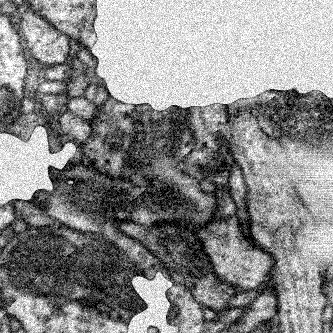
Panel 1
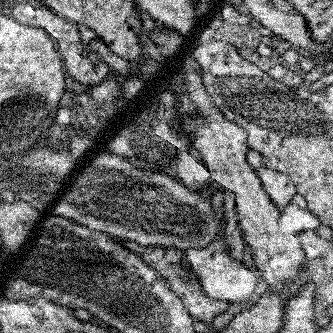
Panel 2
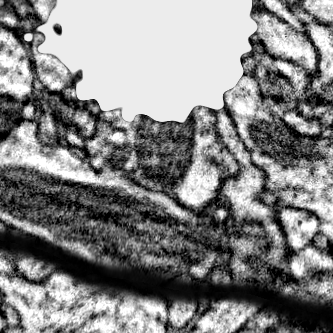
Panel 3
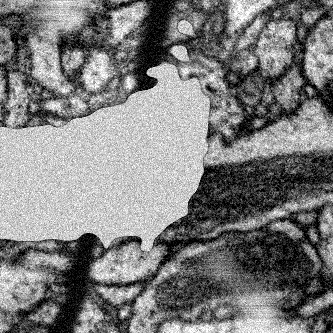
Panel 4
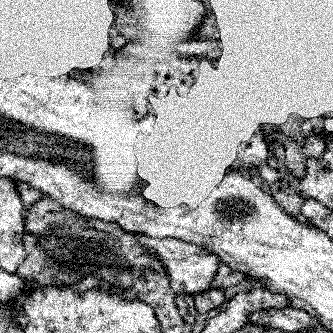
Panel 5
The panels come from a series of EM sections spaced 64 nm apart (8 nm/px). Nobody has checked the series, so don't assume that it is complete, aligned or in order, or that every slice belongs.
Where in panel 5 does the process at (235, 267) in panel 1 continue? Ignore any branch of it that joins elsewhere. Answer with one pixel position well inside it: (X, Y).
(191, 271)

